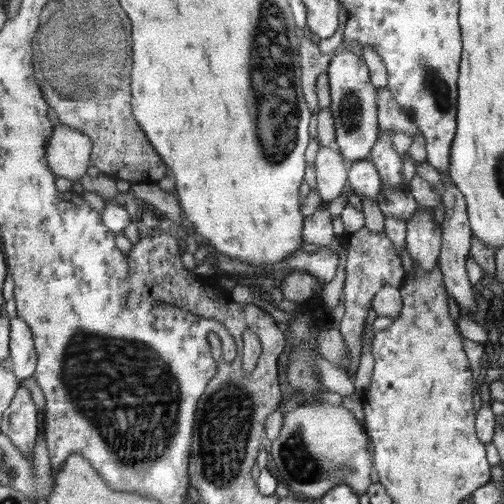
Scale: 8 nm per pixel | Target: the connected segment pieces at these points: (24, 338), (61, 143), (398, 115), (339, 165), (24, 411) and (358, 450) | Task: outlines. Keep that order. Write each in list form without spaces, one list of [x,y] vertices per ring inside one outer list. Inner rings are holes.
[[[21,317],[10,319],[10,350],[12,367],[17,381],[23,382],[34,377],[37,369],[37,350],[31,327]]]
[[[58,122],[50,141],[48,163],[56,176],[74,183],[87,174],[94,148],[90,136]]]
[[[386,87],[376,89],[376,121],[378,131],[403,131],[415,138],[418,127],[411,117],[393,100]]]
[[[320,146],[312,167],[316,178],[316,193],[319,198],[325,203],[337,198],[347,182],[348,167],[344,158],[337,151]]]
[[[20,386],[11,407],[5,412],[5,420],[1,428],[1,432],[22,450],[23,456],[33,457],[33,463],[35,463],[37,432],[39,432],[39,424],[37,424],[39,413],[31,398],[31,392]]]
[[[326,403],[304,404],[282,415],[279,434],[275,440],[270,442],[268,460],[272,472],[290,493],[300,492],[308,498],[319,498],[329,489],[345,484],[358,497],[365,494],[371,484],[371,457],[365,447],[369,438],[361,427],[360,421],[349,410]]]

